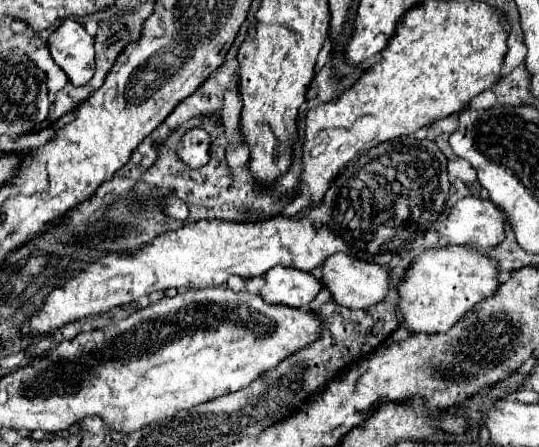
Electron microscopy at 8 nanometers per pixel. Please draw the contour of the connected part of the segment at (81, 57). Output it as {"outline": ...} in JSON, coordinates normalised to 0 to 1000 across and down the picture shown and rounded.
{"outline":[[[115,47],[85,101],[100,141],[126,168],[134,190],[148,195],[174,168],[174,83],[148,51]]]}

